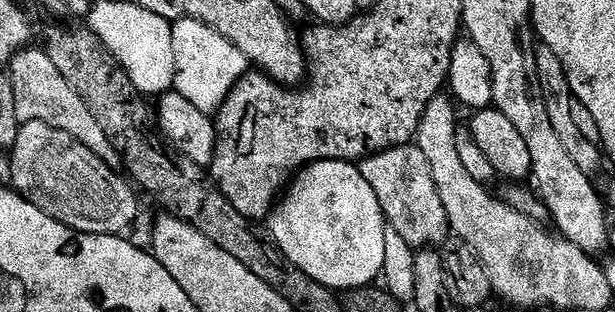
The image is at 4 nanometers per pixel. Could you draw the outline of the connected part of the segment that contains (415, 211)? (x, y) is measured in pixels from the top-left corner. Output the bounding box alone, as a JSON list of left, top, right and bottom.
[359,144,450,248]

